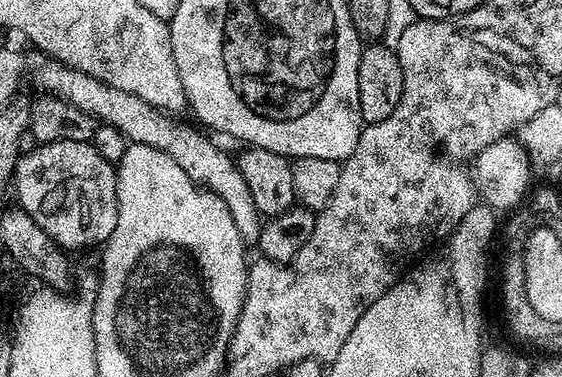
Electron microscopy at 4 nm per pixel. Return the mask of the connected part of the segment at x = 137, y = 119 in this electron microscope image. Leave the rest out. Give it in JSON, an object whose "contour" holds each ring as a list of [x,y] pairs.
{"contour":[[[54,68],[58,69],[50,73],[50,85],[54,88],[51,90],[57,91],[78,109],[94,114],[99,122],[122,130],[131,142],[146,142],[153,149],[164,151],[169,157],[176,159],[176,163],[180,163],[180,167],[193,179],[195,185],[215,193],[224,203],[224,207],[228,207],[228,215],[232,215],[232,223],[236,223],[236,231],[240,231],[243,242],[257,242],[262,233],[264,218],[258,212],[252,191],[248,189],[244,175],[240,175],[235,158],[229,157],[220,146],[213,145],[201,128],[193,129],[192,126],[177,121],[173,112],[157,109],[144,99],[106,85],[100,79],[92,79],[92,75],[82,73],[79,69]]]}

